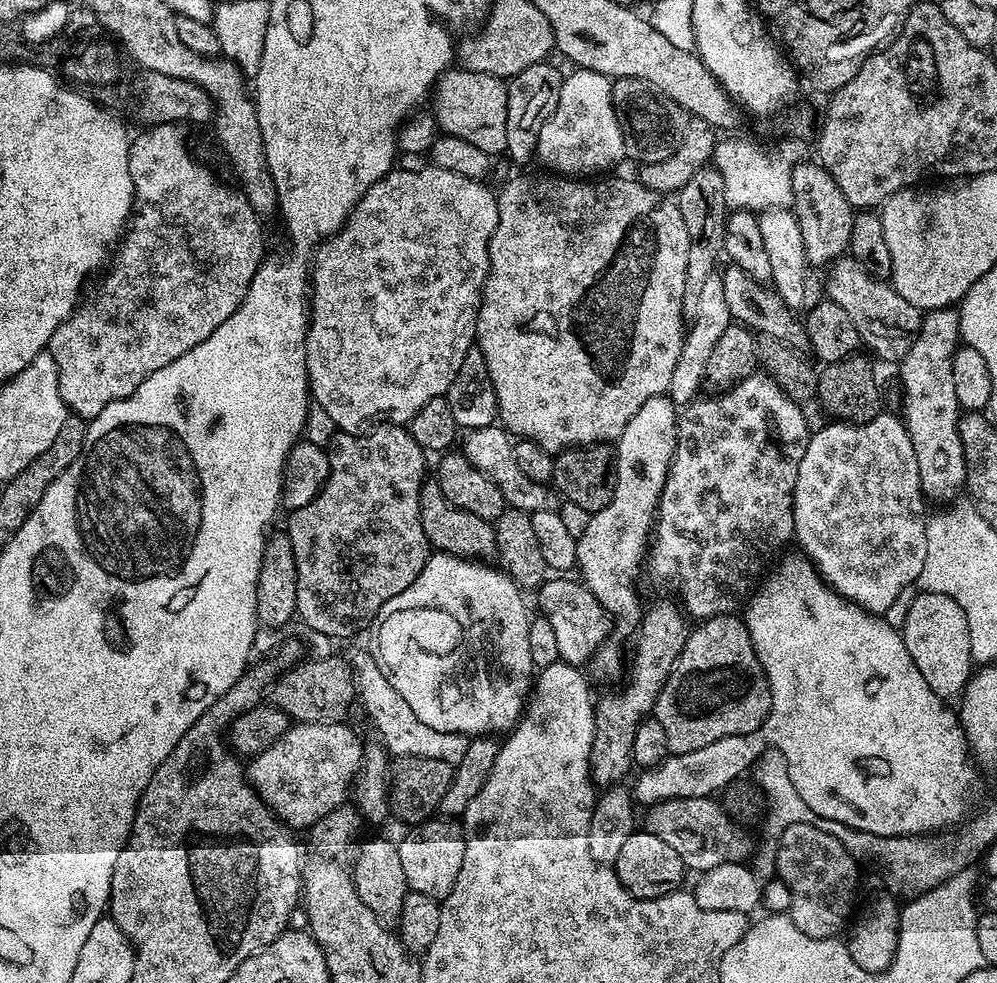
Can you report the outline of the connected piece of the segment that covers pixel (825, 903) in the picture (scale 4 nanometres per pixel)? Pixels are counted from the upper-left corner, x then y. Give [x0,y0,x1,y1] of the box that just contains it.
[776,823,858,939]

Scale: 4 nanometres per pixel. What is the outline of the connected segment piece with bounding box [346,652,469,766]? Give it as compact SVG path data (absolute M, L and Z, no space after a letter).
M360 652L347 653L346 659L349 668L352 669L352 678L359 703L364 703L365 714L372 719L373 726L380 731L379 739L393 757L438 758L438 762L446 762L453 766L462 762L469 737L462 732L443 732L434 730L434 726L426 726L426 722L421 722L418 714L414 714L414 710L410 710L408 703L402 699L402 694L398 694L398 690L394 690L388 676L382 674L382 670L375 662L364 664L364 656Z

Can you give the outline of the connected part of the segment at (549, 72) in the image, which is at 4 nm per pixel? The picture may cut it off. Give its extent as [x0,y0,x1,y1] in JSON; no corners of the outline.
[506,62,564,164]

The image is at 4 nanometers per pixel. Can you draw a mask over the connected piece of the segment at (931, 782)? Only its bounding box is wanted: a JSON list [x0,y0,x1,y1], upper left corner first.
[742,556,981,836]

